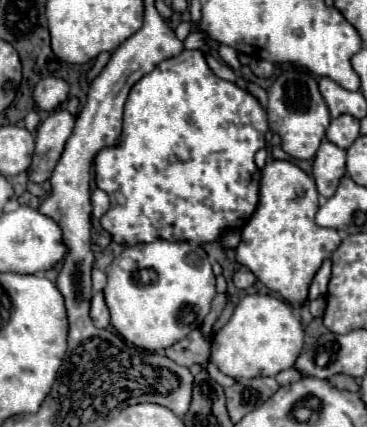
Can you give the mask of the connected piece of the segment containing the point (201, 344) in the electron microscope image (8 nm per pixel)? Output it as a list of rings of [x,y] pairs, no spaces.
[[[199,329],[191,331],[191,335],[187,335],[185,339],[181,339],[179,343],[171,345],[165,355],[183,365],[183,367],[191,367],[195,363],[205,363],[209,359],[209,341],[203,337],[203,333]]]

